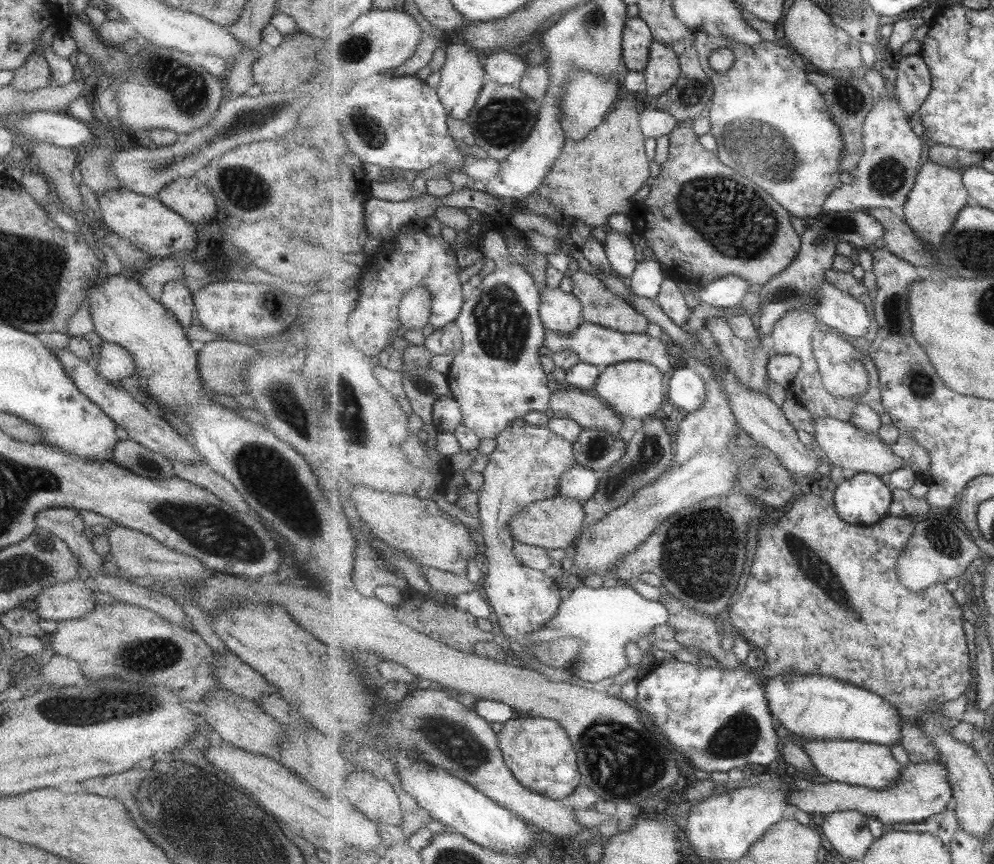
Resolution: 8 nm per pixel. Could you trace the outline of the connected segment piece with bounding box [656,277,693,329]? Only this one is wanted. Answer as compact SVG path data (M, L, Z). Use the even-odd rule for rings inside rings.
M671 277L665 279L656 299L667 316L670 316L675 324L686 329L685 322L693 316L692 307L688 303L688 297L681 291L679 284Z

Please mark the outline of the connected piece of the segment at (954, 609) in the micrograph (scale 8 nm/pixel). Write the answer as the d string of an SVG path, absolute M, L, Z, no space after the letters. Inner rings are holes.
M817 490L809 495L800 497L792 506L792 509L779 518L776 524L763 524L759 532L759 546L757 546L757 558L753 562L751 578L747 582L747 588L741 594L741 600L731 604L729 612L729 622L733 626L733 631L739 632L747 638L751 646L761 648L767 654L767 664L761 668L762 674L769 680L773 676L795 676L795 674L825 674L831 678L841 678L841 682L853 682L855 686L864 687L865 690L873 691L881 695L896 706L900 718L908 723L914 724L932 702L949 702L957 700L966 694L971 684L971 667L969 667L969 650L967 650L967 638L963 632L961 624L961 610L959 604L955 602L953 594L945 588L943 583L937 583L921 594L913 594L907 590L907 586L901 584L900 574L898 573L898 563L901 562L901 554L907 546L915 532L915 519L912 518L893 518L888 516L875 525L853 525L841 519L837 513L835 502L829 504L829 500L818 496Z

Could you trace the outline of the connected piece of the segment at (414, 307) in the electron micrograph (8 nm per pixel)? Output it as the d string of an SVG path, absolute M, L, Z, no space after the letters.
M427 287L409 291L400 304L400 322L406 330L419 330L430 324L431 295Z

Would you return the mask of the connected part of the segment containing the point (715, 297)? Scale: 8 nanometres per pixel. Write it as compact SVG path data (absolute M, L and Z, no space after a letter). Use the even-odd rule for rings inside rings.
M729 275L705 286L697 286L695 298L712 306L731 308L742 304L751 285L745 278Z

